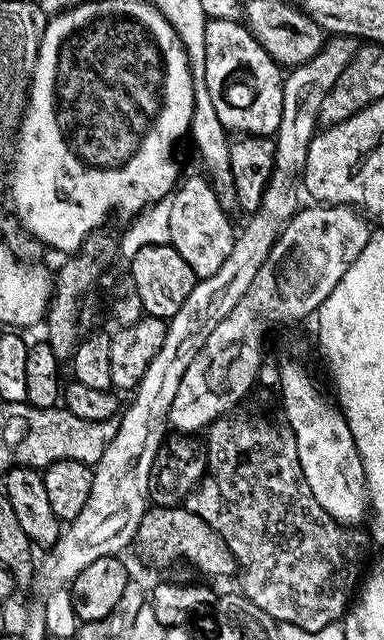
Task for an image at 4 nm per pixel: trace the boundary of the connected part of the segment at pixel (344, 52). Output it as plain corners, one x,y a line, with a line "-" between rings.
337,35
328,38
320,51
307,63
303,63
300,67
290,68
286,72
283,81
281,125
273,136
275,164
271,170
271,179
267,182
267,188
259,202
259,208
246,216
247,225
243,231
241,229
236,234
233,249
229,253
229,257
225,257
221,269
217,269
217,273
213,273
208,279
198,280
193,293
189,293
189,297
185,297
181,309
177,309
177,313
172,319
166,320
165,345
161,345
157,357
153,357
153,361
149,361
149,369
145,369
145,377
141,377
138,387
130,396
130,399
132,398
131,408
127,412
125,412
126,410
122,412
123,420
122,415
118,420
113,441
109,441
109,449
105,449
105,453
101,453
101,461
97,461
93,465
93,489
89,489
89,501
85,501
85,509
81,509
81,513
77,513
77,517
62,528
55,546
44,554
47,555
44,559
41,559
41,575
51,582
49,584
70,584
71,580
76,579
81,573
81,569
93,565
93,561
101,561
101,557
119,555
126,547
130,548
134,544
137,525
141,525
141,517
145,517
151,503
155,458
165,442
163,430
167,427
170,405
173,403
173,397
176,396
177,387
185,374
185,369
192,364
193,357
197,357
197,353
201,353
201,345
205,345
205,341
209,341
209,333
213,333
213,329
217,329
217,325
221,325
221,321
225,321
225,317
229,317
233,305
237,305
237,301
241,301
241,297
245,297
245,293
249,293
249,285
253,285
253,277
257,277
257,269
261,269
261,265
265,265
265,257
269,257
269,249
273,249
277,237
287,228
287,222
301,209
299,191
301,195
309,145
320,126
321,101
325,101
325,93
329,93
329,89
333,89
333,85
337,85
337,77
341,77
341,69
345,69
345,65
349,65
356,50
357,43
352,36

